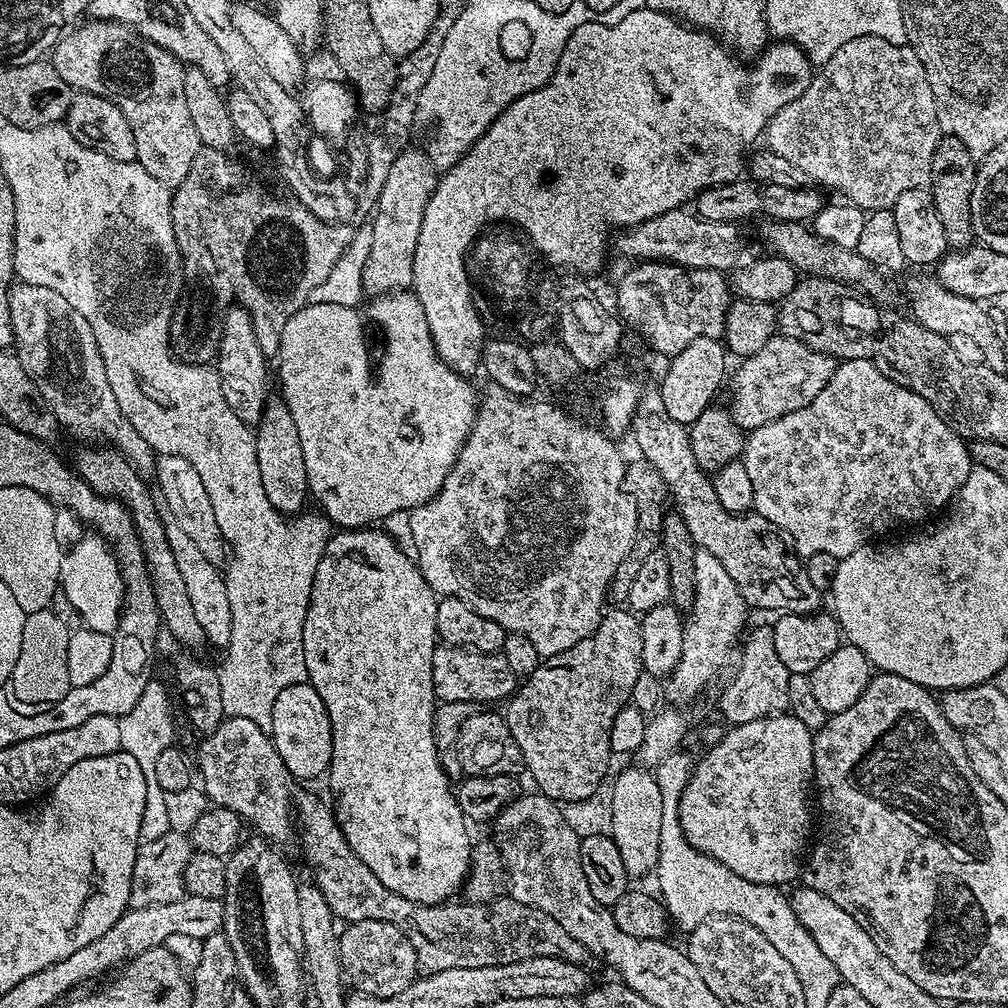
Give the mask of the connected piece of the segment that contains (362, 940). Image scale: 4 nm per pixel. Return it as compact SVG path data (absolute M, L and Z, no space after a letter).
M363 920L351 922L339 933L340 966L343 979L355 991L374 998L394 998L418 978L414 946L390 922Z

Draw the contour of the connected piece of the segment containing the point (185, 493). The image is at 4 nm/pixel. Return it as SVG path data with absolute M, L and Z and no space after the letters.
M161 455L156 461L155 476L156 484L160 487L159 499L166 512L168 507L167 515L170 519L178 522L178 526L182 526L183 532L190 537L190 542L194 542L198 550L206 554L208 560L220 562L223 556L225 559L226 545L218 530L218 522L214 522L214 506L210 506L210 494L206 494L206 486L202 486L202 478L198 478L198 470L194 470L194 466L186 462L186 458Z

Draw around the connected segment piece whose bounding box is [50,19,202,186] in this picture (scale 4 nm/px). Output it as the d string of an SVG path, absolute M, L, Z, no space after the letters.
M94 19L87 23L73 27L56 41L50 53L54 70L76 92L98 94L114 102L126 114L130 130L134 130L136 163L154 174L158 182L169 186L182 183L190 174L190 162L202 147L186 106L186 90L182 90L185 65L127 24Z

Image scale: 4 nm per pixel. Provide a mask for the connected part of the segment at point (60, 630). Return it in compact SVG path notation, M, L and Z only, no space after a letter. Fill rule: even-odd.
M47 608L25 615L21 653L18 654L17 668L12 668L12 689L10 690L15 695L17 703L24 706L54 704L60 701L72 687L68 678L67 664L70 628L52 611L53 609ZM20 668L28 668L28 672L36 672L36 676L32 676L32 684L20 684Z

